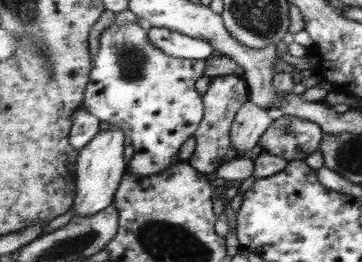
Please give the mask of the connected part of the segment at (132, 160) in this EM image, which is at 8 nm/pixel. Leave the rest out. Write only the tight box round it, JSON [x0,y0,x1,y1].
[84,23,207,177]

